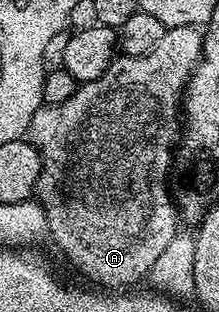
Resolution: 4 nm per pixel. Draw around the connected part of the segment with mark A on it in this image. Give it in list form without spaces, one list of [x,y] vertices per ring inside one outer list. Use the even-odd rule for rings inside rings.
[[[167,27],[155,49],[151,49],[145,55],[118,54],[107,69],[107,73],[103,73],[103,77],[95,77],[95,81],[80,84],[77,91],[71,93],[71,97],[67,97],[67,101],[42,105],[35,113],[35,117],[31,117],[27,139],[41,158],[41,176],[37,182],[35,195],[38,200],[41,198],[39,207],[49,226],[48,238],[53,238],[54,245],[93,282],[90,284],[100,285],[105,289],[125,289],[130,285],[140,284],[137,282],[148,276],[155,261],[159,261],[163,249],[167,249],[167,245],[171,245],[171,241],[179,234],[177,227],[179,212],[171,191],[169,195],[169,166],[173,163],[173,142],[176,139],[178,142],[179,139],[179,112],[183,107],[183,92],[189,78],[193,76],[193,70],[201,61],[202,38],[202,32],[196,27]]]

